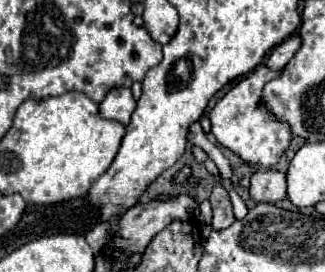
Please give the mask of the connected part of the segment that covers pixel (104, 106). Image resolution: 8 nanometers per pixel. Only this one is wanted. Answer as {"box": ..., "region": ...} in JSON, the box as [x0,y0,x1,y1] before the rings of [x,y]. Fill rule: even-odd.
{"box":[100,88,136,124],"region":[[[112,88],[104,98],[104,102],[100,104],[100,114],[104,118],[118,120],[122,124],[130,122],[134,110],[136,110],[136,100],[130,88]]]}

